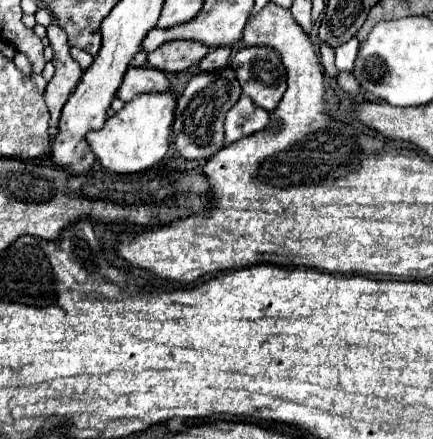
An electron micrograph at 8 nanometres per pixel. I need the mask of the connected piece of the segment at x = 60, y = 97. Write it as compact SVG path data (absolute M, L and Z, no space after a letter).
M50 25L48 27L48 39L50 39L50 45L52 45L52 51L54 51L56 73L48 81L44 99L46 99L46 105L48 105L50 115L52 115L50 117L50 125L58 127L58 119L60 119L62 107L68 101L70 93L74 91L74 87L78 85L78 81L82 77L82 69L70 57L70 47L66 43L66 33L58 25Z

